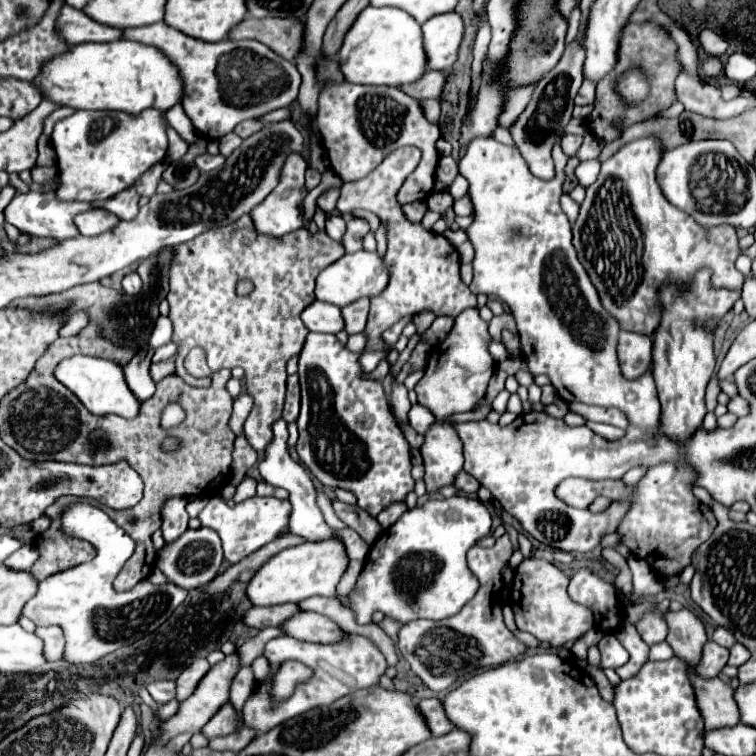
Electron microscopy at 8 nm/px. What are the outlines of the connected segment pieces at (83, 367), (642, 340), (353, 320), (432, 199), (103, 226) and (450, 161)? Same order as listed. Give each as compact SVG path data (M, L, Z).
M76 355L72 359L64 359L56 367L54 375L56 375L56 379L60 383L64 383L82 401L82 405L92 415L108 415L108 413L114 413L114 415L120 415L124 419L134 419L134 417L140 415L142 403L128 389L126 379L124 379L124 371L114 361L98 359L98 357L88 357L88 355Z
M620 331L620 343L618 343L618 355L622 373L628 379L638 379L650 369L652 363L652 339L648 335Z
M360 299L348 307L342 309L342 315L346 319L346 331L348 335L360 333L366 327L366 317L368 317L368 309L370 309L370 301L368 299Z
M449 191L434 192L427 199L428 208L440 214L444 213L448 208L452 207L454 199Z
M90 209L90 211L76 215L74 223L76 223L80 235L94 237L104 231L112 231L120 223L120 219L112 213L108 213L106 209Z
M452 156L441 157L436 170L436 178L439 181L446 183L449 189L454 179L458 174L458 163L452 158Z

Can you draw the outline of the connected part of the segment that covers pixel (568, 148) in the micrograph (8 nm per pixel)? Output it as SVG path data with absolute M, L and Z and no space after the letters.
M564 135L562 141L560 141L560 145L562 145L564 153L566 153L568 157L572 157L572 155L576 155L576 151L580 149L582 137L580 137L580 135Z

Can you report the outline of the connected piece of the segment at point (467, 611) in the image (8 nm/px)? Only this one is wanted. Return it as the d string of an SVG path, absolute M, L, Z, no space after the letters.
M508 533L502 535L500 539L496 539L494 547L480 547L480 545L472 545L468 551L468 567L470 571L478 577L480 581L480 589L476 593L476 597L466 603L464 611L442 619L442 621L428 621L428 619L418 619L418 621L410 621L406 623L400 633L398 633L398 649L402 653L402 657L410 663L412 671L432 689L432 691L446 691L450 687L454 687L460 679L474 675L474 671L484 669L484 667L498 667L518 655L522 655L526 651L526 647L508 631L508 627L504 625L502 619L502 607L496 607L498 603L498 591L502 587L502 575L500 569L504 567L504 563L510 559L512 555L512 543L508 539Z

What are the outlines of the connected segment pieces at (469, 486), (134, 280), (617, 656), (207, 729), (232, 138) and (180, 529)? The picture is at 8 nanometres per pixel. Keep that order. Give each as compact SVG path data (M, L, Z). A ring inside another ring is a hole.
M462 469L462 471L456 475L456 479L454 479L454 487L456 487L458 491L462 491L462 493L476 493L478 487L480 487L480 483Z
M128 273L124 279L122 279L122 289L128 293L128 295L138 295L142 291L142 279L138 273Z
M604 635L598 643L598 649L600 649L600 667L606 669L606 667L620 667L628 661L628 651L624 651L624 647L620 645L620 641L616 639L616 635Z
M226 703L226 705L202 727L202 735L204 735L208 741L214 739L214 737L226 737L226 735L234 733L236 723L238 723L238 715L236 715L236 711L232 709L232 705Z
M234 133L224 135L224 137L220 137L220 153L224 157L228 157L236 147L240 147L240 143L242 143L242 139L238 135L234 135Z
M168 499L164 503L164 541L174 543L186 529L188 529L188 513L186 513L186 499Z

